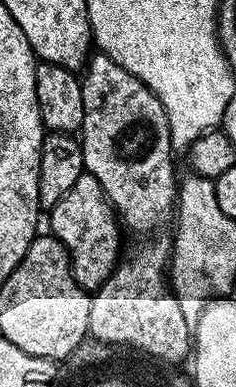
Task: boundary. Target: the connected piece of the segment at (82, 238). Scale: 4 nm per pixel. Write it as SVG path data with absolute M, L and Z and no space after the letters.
M89 173L77 176L77 184L57 200L57 204L50 207L50 233L67 249L71 257L71 271L82 290L94 292L111 275L120 261L119 230L120 223L117 215L98 180Z

